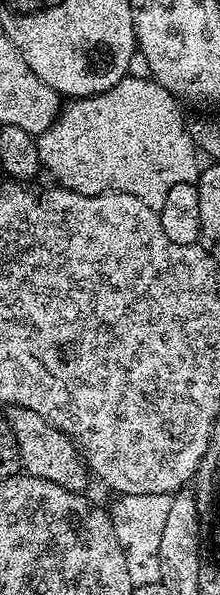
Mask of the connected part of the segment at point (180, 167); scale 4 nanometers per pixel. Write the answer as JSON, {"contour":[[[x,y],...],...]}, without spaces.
{"contour":[[[129,74],[101,95],[68,101],[49,130],[38,135],[38,156],[42,167],[55,176],[54,181],[60,187],[86,196],[101,192],[127,193],[159,211],[173,186],[194,183],[198,179],[199,154],[175,96],[150,77],[135,75]]]}

